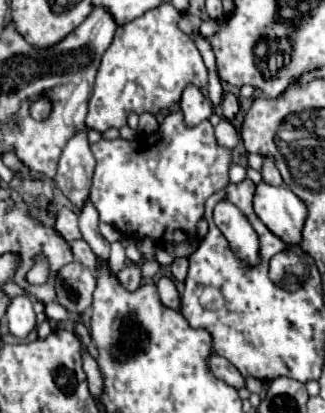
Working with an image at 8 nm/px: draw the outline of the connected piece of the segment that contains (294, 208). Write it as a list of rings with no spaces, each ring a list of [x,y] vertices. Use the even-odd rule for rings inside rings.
[[[261,181],[257,185],[253,205],[257,217],[273,235],[283,239],[287,245],[301,243],[307,207],[291,189],[287,189],[285,185],[273,187]]]

